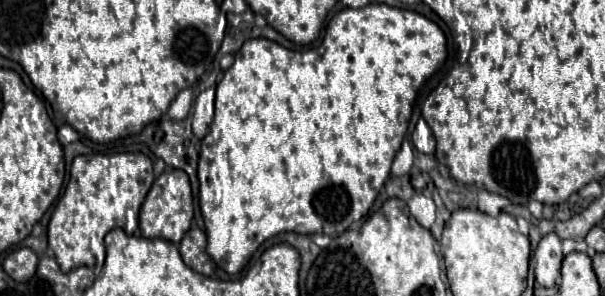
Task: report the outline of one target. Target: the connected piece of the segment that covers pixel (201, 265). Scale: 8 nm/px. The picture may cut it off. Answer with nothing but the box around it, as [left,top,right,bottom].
[178,227,214,275]

